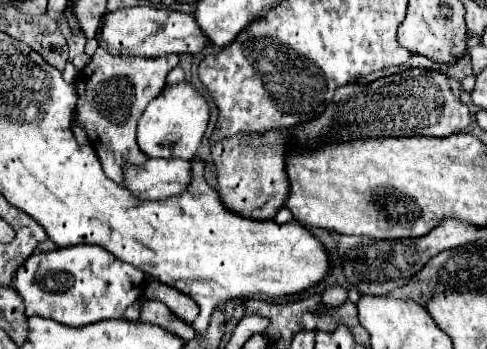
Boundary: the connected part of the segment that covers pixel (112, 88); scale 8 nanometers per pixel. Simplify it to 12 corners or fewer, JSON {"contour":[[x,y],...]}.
{"contour":[[102,46],[76,76],[76,118],[104,174],[142,164],[136,124],[178,56]]}

